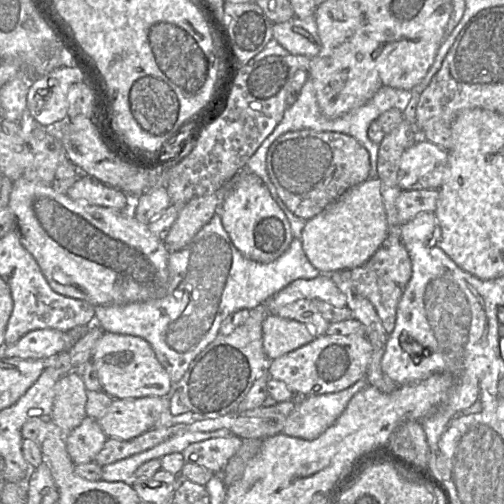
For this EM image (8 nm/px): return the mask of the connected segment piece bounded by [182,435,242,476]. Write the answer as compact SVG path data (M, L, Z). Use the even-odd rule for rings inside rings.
M238 436L210 438L188 445L182 455L185 463L201 465L214 474L224 471L229 459L237 452L242 444Z

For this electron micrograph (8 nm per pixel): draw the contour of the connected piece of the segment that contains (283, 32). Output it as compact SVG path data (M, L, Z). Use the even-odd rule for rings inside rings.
M315 16L306 19L292 19L272 25L273 39L292 55L315 57L321 42L318 35Z

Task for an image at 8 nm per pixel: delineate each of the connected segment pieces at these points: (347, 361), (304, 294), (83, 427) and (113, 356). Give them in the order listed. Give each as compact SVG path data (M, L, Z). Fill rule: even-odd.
M322 335L311 342L271 360L267 367L270 378L284 382L295 396L334 393L366 377L372 345L366 336Z
M326 274L313 279L298 279L268 298L266 303L284 305L299 299L322 300L337 308L346 306L346 297Z
M86 416L79 426L64 437L64 441L67 453L76 465L93 462L107 438L97 420Z
M103 332L90 361L97 371L102 390L113 399L165 397L172 386L168 372L157 359L151 345L138 336Z

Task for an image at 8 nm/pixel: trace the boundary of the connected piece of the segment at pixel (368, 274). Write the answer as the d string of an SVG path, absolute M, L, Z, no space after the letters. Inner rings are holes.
M388 234L376 252L361 266L350 269L350 279L356 289L374 306L382 325L389 335L396 320L398 302L411 278L412 265L409 253L401 239Z

